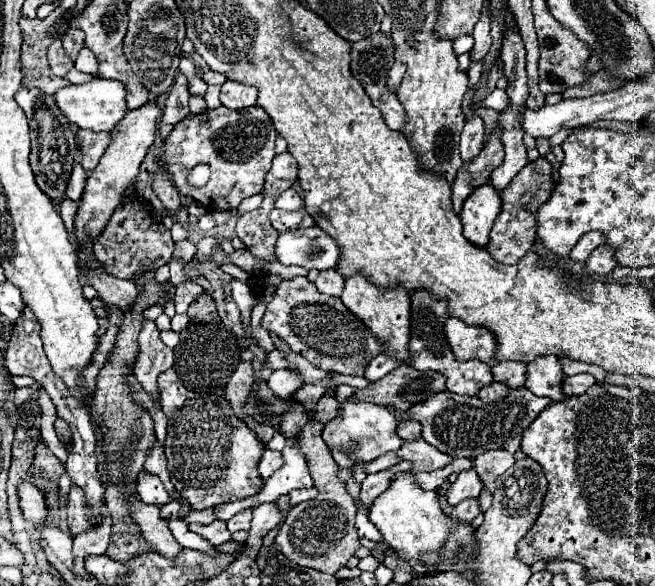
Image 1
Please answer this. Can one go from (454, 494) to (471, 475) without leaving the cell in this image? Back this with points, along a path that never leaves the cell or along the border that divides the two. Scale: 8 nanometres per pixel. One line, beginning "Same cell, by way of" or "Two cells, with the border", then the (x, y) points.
Same cell, by way of (461, 484)

